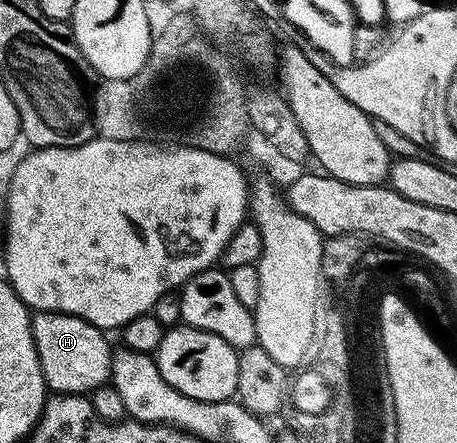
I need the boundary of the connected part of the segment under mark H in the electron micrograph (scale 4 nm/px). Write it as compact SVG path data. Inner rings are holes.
M42 310L32 314L32 335L49 391L88 396L111 379L114 350L104 339L107 338L105 331L94 324L78 316Z

